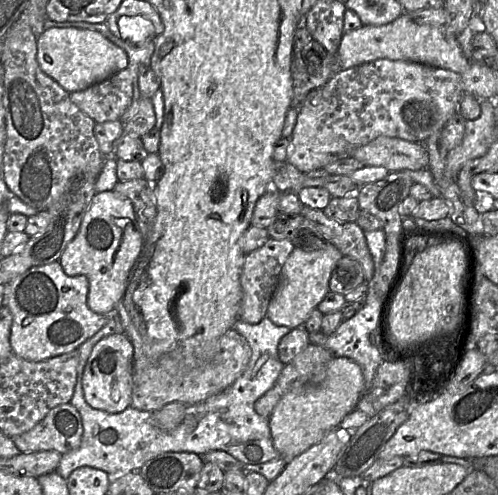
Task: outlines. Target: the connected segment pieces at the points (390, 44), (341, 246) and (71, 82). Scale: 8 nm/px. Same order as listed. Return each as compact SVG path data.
M406 13L382 26L362 25L344 33L336 56L342 69L378 59L390 59L413 61L462 74L471 62L464 56L457 39L447 39L442 28L415 23Z
M303 206L300 214L307 218L323 234L326 241L336 246L344 256L349 256L361 264L365 281L373 278L374 260L364 231L356 222L339 222L327 217L322 210L309 206Z
M74 27L48 28L39 35L37 61L43 72L68 93L85 90L128 67L128 56L123 49L98 31Z

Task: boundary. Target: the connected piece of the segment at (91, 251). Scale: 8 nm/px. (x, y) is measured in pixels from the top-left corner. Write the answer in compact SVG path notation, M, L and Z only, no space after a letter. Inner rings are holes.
M114 190L104 191L94 195L77 235L64 250L59 263L66 275L88 278L87 305L93 312L113 316L142 248L143 237L132 202Z

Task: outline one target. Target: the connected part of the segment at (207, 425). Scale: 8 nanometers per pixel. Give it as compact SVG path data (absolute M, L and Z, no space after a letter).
M267 316L256 324L246 323L239 318L235 321L232 329L241 334L248 342L251 349L249 362L236 379L236 381L226 391L213 396L196 405L188 405L182 423L171 431L161 431L157 433L157 439L161 440L161 445L157 451L166 452L190 452L203 456L211 451L225 451L244 465L262 464L280 457L273 445L273 440L269 427L269 417L262 417L255 411L255 402L270 390L277 381L284 364L278 357L278 344L283 336L291 329L286 326L275 325Z

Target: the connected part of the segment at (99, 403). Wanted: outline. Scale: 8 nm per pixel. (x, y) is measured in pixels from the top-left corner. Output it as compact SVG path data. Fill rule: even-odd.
M124 333L109 335L95 344L84 367L82 387L86 402L94 409L115 414L131 406L133 346Z

